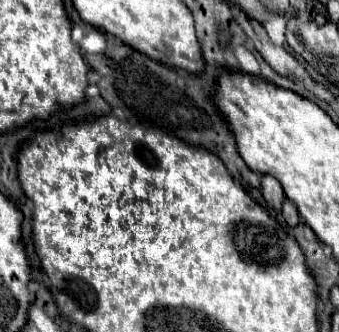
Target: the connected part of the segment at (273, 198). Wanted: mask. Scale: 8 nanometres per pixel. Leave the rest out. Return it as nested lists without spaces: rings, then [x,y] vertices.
[[[261,177],[261,185],[263,185],[263,197],[265,197],[265,201],[277,213],[281,213],[283,211],[283,199],[285,199],[285,193],[283,193],[281,185],[275,179],[271,179],[271,177]]]

